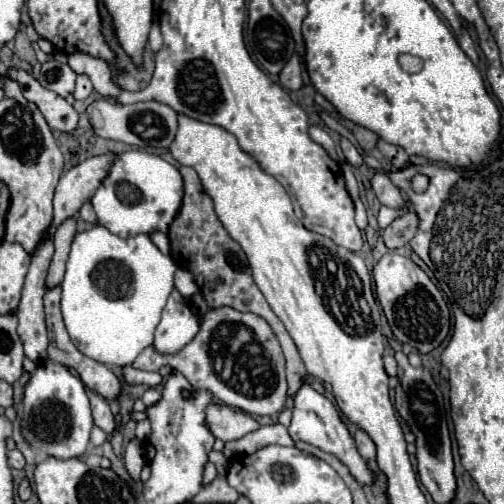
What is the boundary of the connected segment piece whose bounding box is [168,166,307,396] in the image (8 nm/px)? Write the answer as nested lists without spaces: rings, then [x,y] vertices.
[[[180,166],[180,174],[184,178],[184,200],[182,200],[182,208],[180,208],[180,212],[178,212],[178,216],[172,222],[170,232],[168,232],[170,246],[172,246],[170,254],[172,254],[174,262],[194,276],[200,292],[202,292],[202,296],[210,308],[230,306],[230,308],[236,308],[238,312],[254,312],[254,314],[268,320],[268,324],[272,326],[274,334],[278,336],[280,346],[282,346],[284,356],[286,356],[288,395],[295,395],[302,380],[307,376],[305,366],[300,360],[300,354],[296,352],[296,344],[288,336],[284,324],[270,310],[264,294],[258,290],[258,286],[252,278],[252,270],[250,270],[250,264],[246,260],[244,250],[240,248],[240,244],[236,240],[230,238],[226,228],[222,226],[222,222],[218,220],[218,216],[214,212],[212,198],[204,192],[196,170],[190,166]]]

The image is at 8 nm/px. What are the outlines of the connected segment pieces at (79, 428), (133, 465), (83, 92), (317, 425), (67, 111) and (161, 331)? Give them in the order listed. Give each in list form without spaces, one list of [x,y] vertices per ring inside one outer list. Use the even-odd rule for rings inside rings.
[[[50,360],[40,364],[26,384],[22,404],[22,436],[34,450],[54,458],[78,458],[86,452],[94,426],[90,402],[86,386],[66,366]]]
[[[128,442],[126,450],[124,450],[124,462],[126,462],[126,468],[130,472],[130,476],[134,480],[140,478],[140,470],[142,466],[146,464],[146,456],[144,456],[144,444],[142,442]]]
[[[80,74],[80,76],[78,76],[78,80],[76,80],[74,98],[76,98],[76,100],[84,100],[84,98],[88,98],[88,94],[90,94],[92,90],[94,90],[94,88],[92,88],[90,78],[88,78],[86,74]]]
[[[304,382],[304,388],[300,388],[296,398],[294,398],[294,410],[292,412],[294,412],[294,416],[292,416],[292,424],[290,424],[288,430],[290,430],[290,436],[294,440],[308,442],[308,444],[312,444],[312,446],[316,446],[324,452],[334,454],[338,460],[342,460],[350,468],[352,476],[356,480],[360,480],[360,484],[372,484],[374,474],[368,470],[366,460],[360,460],[360,454],[356,452],[356,444],[354,444],[348,428],[344,426],[344,422],[340,420],[334,404],[328,398],[324,398],[314,388],[310,388],[308,382]]]
[[[26,70],[16,72],[16,82],[18,86],[22,86],[24,98],[38,106],[38,110],[42,112],[52,130],[72,132],[76,128],[78,112],[62,96],[48,88],[42,88],[42,84]]]
[[[174,290],[154,334],[154,350],[160,354],[176,354],[196,336],[196,332],[198,318],[190,312],[190,302]]]

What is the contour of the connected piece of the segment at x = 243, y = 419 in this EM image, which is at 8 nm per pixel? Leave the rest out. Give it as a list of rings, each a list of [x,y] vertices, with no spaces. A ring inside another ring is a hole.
[[[208,404],[204,412],[206,412],[204,424],[212,432],[212,436],[222,442],[240,440],[246,434],[260,428],[260,424],[250,414],[242,410],[234,410],[226,404]]]

